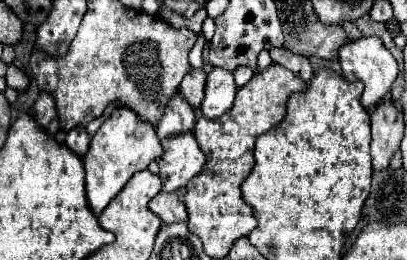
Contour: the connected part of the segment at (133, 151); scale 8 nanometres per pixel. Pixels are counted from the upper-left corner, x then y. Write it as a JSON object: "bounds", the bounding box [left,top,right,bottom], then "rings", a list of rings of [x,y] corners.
{"bounds":[84,108,162,216],"rings":[[[116,108],[108,116],[108,120],[104,120],[100,130],[92,136],[90,150],[84,156],[86,202],[90,210],[100,216],[108,202],[126,186],[126,182],[136,172],[148,168],[148,164],[154,162],[158,156],[162,156],[162,146],[156,136],[156,130],[150,124],[140,122],[128,108]]]}

